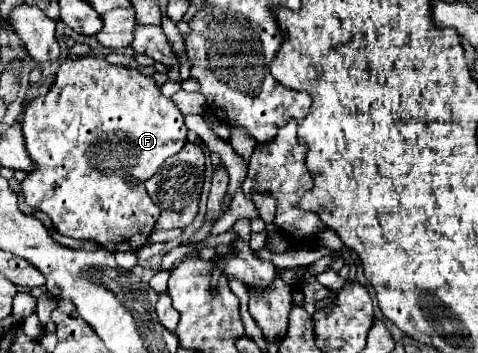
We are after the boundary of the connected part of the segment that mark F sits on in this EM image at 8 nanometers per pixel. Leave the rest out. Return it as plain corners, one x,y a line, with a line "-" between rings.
85,55
85,57
67,57
61,65
59,65
59,71
57,71
57,79
51,87
51,91
45,95
45,97
37,97
33,99
31,103
27,103
25,111
23,111
23,121
21,121
21,131
23,131
23,137
25,137
25,147
27,147
27,153
31,157
31,161
35,163
35,169
27,173
27,177
21,181
21,193
23,193
23,199
25,203
29,203
33,209
37,211
43,211
45,215
49,215
49,219
53,221
53,227
61,233
61,235
67,235
67,237
75,237
75,239
91,239
91,241
97,241
103,249
107,251
137,251
141,245
145,245
147,237
151,235
153,227
155,227
155,221
159,217
159,207
153,203
153,199
149,197
147,189
143,185
137,185
137,187
129,187
125,183
125,177
127,175
133,175
137,177
141,183
147,181
149,177
153,177
159,167
163,165
163,161
175,153
179,153
187,141
187,127
183,123
183,115
181,111
175,107
175,103
171,99
167,99
153,77
147,77
143,75
139,69
133,69
133,67
123,67
123,65
111,65
107,63
103,57
95,57
95,55

